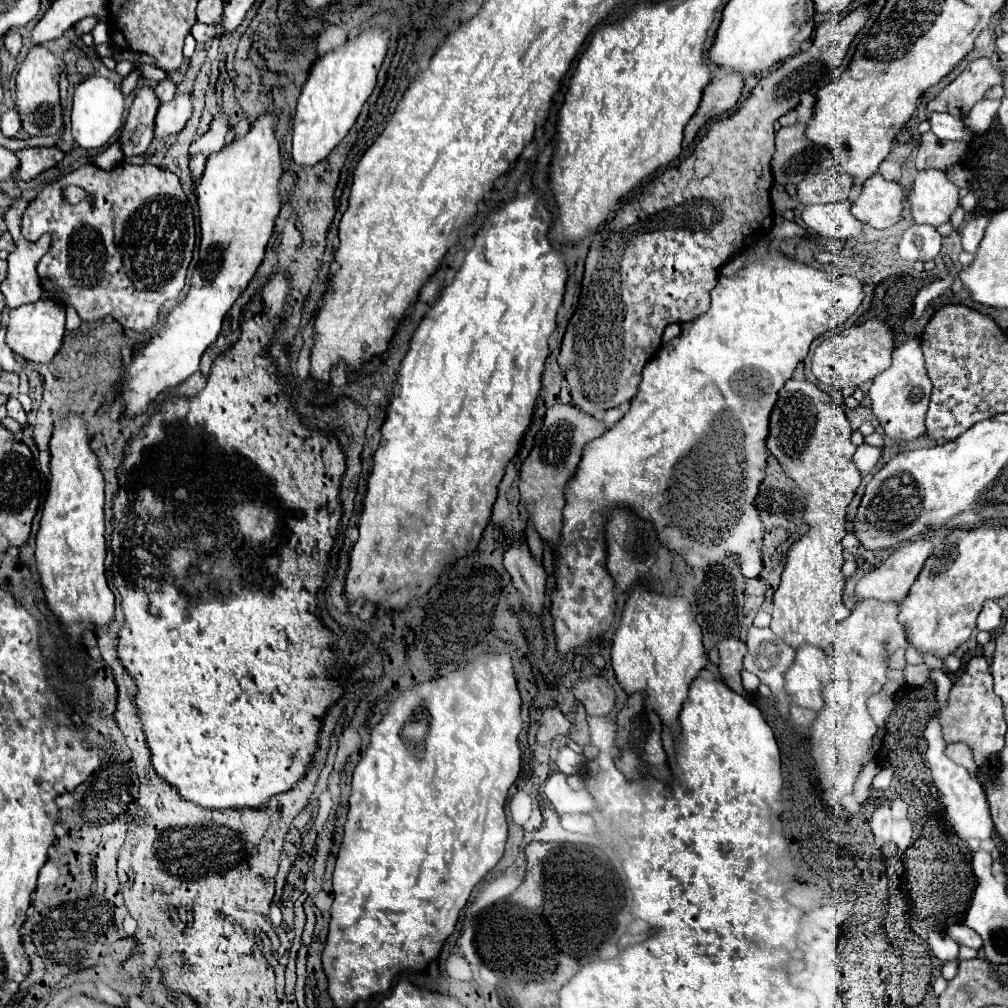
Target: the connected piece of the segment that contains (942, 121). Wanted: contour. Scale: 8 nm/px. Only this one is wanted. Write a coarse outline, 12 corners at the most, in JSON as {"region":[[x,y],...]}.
{"region":[[932,113],[930,125],[938,139],[968,141],[958,117]]}

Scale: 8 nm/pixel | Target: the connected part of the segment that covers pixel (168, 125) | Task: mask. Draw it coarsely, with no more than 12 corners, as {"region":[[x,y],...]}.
{"region":[[192,95],[158,107],[154,137],[178,133],[192,113]]}

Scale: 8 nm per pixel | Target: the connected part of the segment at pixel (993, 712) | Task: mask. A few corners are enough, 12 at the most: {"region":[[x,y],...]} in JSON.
{"region":[[974,657],[940,713],[944,741],[968,743],[978,767],[1004,747],[1002,701]]}

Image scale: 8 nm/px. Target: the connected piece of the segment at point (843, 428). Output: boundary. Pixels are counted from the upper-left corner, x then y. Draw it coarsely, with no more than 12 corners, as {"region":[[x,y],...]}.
{"region":[[786,381],[768,451],[806,491],[770,629],[832,649],[846,507],[860,485],[844,409]]}

